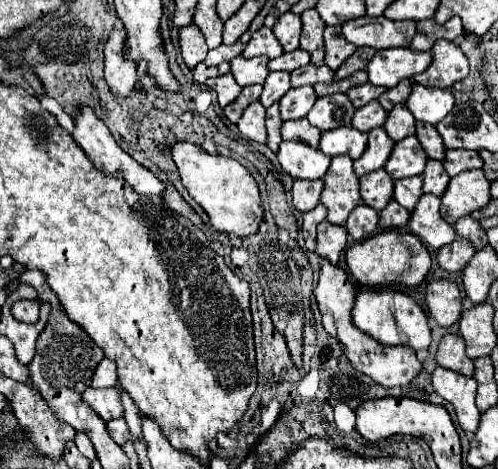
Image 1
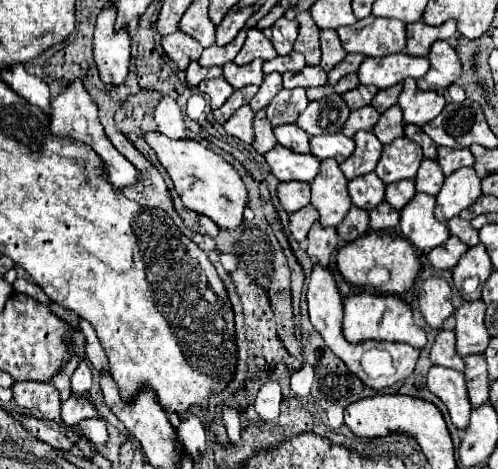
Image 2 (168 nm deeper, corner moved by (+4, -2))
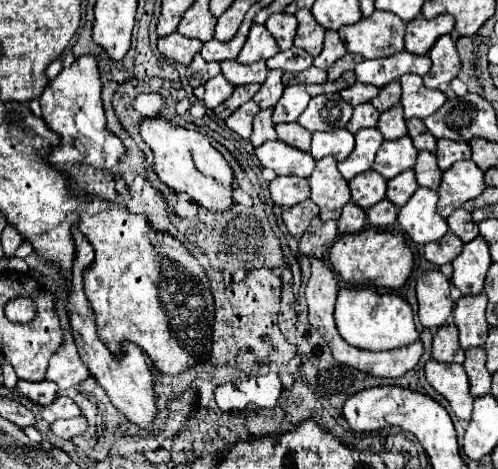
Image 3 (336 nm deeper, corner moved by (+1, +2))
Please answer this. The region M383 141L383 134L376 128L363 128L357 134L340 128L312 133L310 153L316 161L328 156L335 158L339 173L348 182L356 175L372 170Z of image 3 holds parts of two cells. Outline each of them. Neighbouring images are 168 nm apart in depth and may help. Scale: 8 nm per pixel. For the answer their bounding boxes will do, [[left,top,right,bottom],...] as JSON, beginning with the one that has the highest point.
[[310,128,355,162],[338,128,383,182]]

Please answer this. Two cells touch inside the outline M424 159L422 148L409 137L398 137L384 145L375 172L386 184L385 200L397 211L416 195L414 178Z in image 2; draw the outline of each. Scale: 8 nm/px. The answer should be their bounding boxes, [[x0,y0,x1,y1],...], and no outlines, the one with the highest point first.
[[375,137,424,185],[385,179,416,209]]

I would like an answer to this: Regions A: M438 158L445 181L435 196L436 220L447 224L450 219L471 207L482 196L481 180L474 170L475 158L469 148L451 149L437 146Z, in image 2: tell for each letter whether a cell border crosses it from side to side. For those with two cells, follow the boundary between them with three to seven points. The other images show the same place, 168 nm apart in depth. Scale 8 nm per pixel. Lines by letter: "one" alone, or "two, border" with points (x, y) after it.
A: two, border (472, 167), (462, 166), (445, 177)

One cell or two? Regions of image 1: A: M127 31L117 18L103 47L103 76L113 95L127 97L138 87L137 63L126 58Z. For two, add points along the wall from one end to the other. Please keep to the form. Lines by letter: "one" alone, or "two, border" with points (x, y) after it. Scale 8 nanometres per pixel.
A: one

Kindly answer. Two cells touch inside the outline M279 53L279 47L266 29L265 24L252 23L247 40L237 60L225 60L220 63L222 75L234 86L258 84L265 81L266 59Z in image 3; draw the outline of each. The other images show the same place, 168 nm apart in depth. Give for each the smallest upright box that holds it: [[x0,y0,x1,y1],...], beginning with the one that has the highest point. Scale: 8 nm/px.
[[237,23,279,65],[220,60,267,86]]

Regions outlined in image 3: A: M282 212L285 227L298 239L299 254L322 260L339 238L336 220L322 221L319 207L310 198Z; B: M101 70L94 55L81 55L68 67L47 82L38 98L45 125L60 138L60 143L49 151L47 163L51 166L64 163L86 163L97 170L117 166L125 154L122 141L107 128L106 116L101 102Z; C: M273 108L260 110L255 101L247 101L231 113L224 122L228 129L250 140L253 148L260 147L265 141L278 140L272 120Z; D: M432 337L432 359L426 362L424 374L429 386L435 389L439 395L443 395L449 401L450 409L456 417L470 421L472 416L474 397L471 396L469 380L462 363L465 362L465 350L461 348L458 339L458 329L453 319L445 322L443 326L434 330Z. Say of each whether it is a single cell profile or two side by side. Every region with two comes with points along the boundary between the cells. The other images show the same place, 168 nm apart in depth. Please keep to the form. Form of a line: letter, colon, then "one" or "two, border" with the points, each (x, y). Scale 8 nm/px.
A: two, border (318, 216), (315, 216), (310, 221), (298, 239)
B: one
C: two, border (260, 110), (253, 117), (250, 139)
D: two, border (432, 359), (447, 362), (461, 364)

